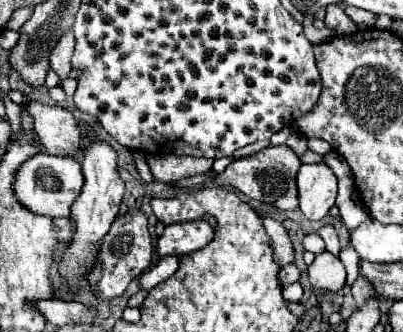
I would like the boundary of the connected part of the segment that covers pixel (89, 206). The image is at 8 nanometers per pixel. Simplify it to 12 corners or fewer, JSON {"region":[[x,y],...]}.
{"region":[[94,140],[82,156],[76,234],[60,274],[76,286],[118,216],[118,154]]}

